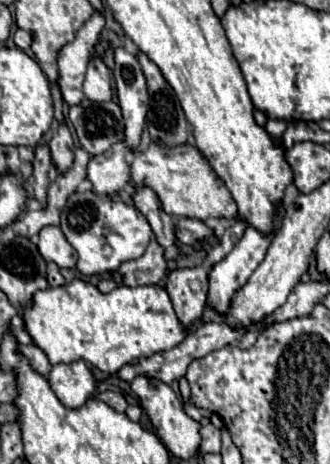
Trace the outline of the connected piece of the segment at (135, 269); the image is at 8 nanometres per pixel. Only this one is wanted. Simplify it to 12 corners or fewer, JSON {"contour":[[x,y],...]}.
{"contour":[[162,247],[110,273],[116,285],[158,285],[168,273]]}

